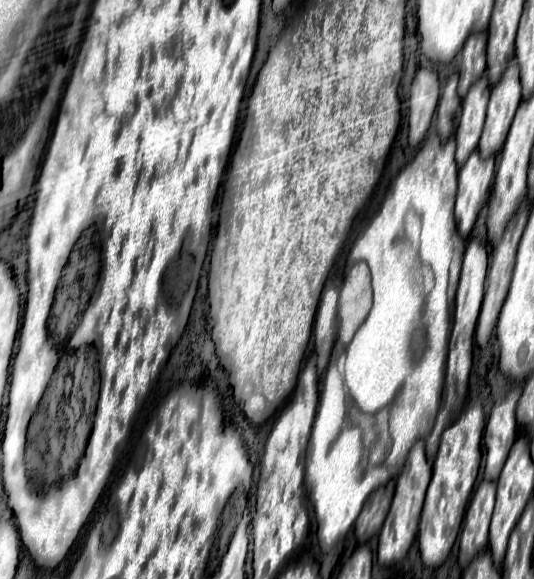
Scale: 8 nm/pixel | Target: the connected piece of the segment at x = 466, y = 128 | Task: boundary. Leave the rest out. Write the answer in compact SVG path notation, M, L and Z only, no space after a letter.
M484 74L476 84L472 84L468 96L462 102L462 118L460 118L460 126L456 130L456 144L458 144L456 164L458 166L462 166L478 146L482 126L484 126L488 98L490 98L490 84Z

